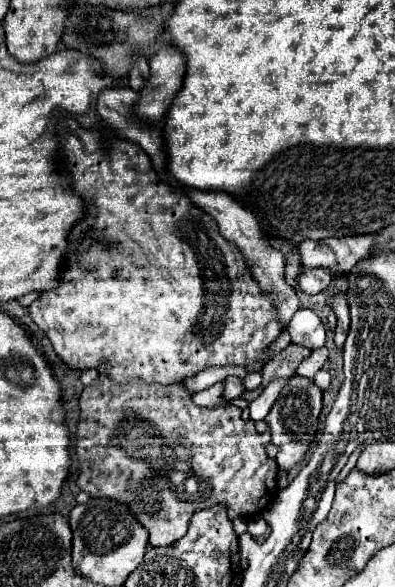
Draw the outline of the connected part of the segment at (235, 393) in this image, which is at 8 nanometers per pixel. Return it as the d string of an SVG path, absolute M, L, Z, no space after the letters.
M230 377L230 379L228 379L228 383L226 383L226 387L224 387L222 397L224 397L226 401L230 401L230 399L240 397L240 395L242 395L242 391L244 391L244 385L240 383L240 379L238 379L238 377Z

